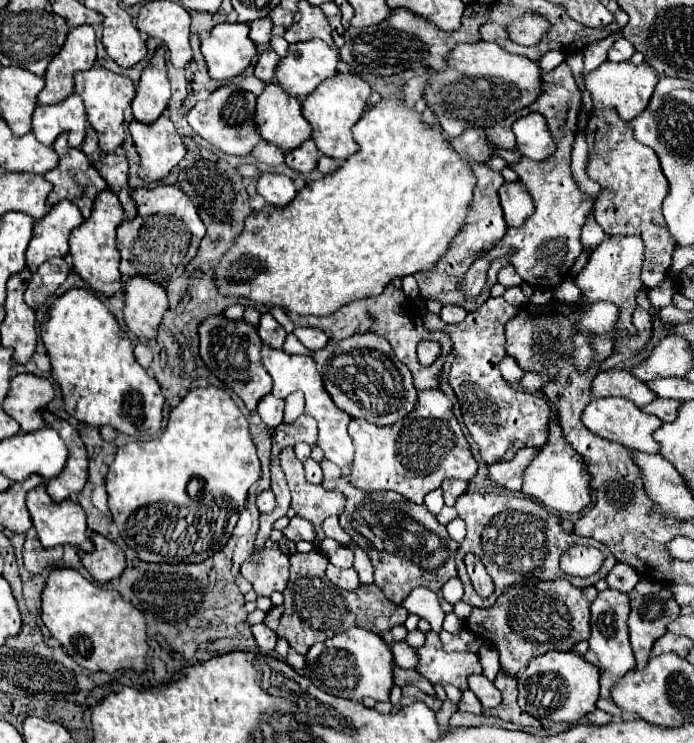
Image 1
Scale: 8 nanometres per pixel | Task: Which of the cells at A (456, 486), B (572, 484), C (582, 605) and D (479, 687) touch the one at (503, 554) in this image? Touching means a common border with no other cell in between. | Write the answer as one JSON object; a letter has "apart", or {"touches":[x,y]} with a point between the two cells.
{"A":{"touches":[458,497]},"B":{"touches":[542,504]},"C":{"touches":[518,584]},"D":"apart"}

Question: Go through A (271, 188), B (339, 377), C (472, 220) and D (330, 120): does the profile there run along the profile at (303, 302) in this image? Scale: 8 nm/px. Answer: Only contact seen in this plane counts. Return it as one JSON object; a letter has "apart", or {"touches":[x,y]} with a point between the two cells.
{"A":{"touches":[284,205]},"B":"apart","C":{"touches":[460,227]},"D":{"touches":[353,136]}}

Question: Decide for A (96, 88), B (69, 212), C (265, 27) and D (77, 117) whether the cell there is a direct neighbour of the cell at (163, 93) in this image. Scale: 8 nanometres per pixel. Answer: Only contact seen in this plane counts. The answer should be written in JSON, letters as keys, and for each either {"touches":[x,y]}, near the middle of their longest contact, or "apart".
{"A":{"touches":[134,95]},"B":"apart","C":"apart","D":"apart"}

